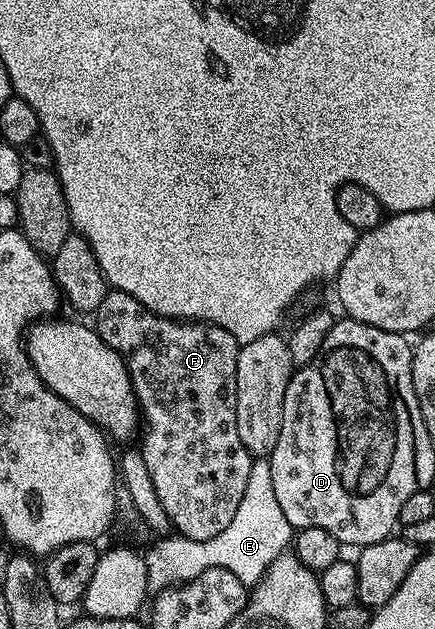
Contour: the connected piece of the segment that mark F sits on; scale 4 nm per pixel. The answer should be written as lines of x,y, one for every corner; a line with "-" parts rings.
110,289
94,312
94,329
124,358
142,416
144,455
154,492
169,515
171,526
194,541
210,541
230,525
254,462
238,437
236,420
236,370
241,344
226,329
213,323
168,319
146,309
130,293

